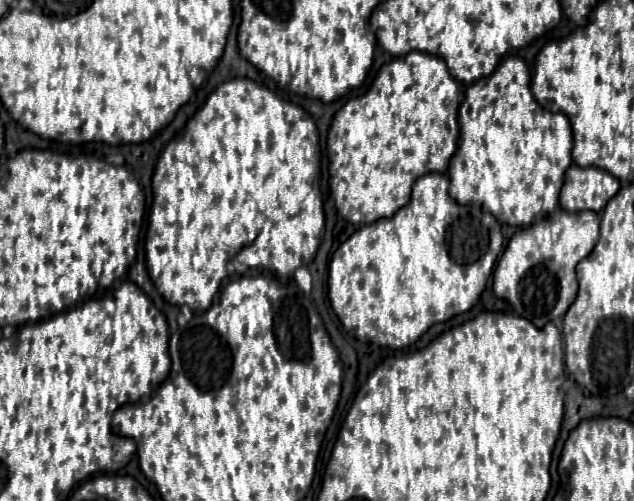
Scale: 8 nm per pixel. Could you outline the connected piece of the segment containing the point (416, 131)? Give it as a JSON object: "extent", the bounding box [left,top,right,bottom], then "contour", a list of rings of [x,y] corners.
{"extent":[328,51,462,227],"contour":[[[410,51],[408,55],[382,65],[368,91],[352,97],[340,107],[328,131],[328,183],[338,213],[356,227],[360,227],[362,223],[374,223],[374,219],[394,215],[398,207],[404,207],[410,201],[410,187],[414,185],[414,179],[418,179],[418,175],[426,175],[426,171],[444,173],[458,145],[460,127],[456,113],[460,103],[462,87],[448,73],[446,63],[436,55]]]}

